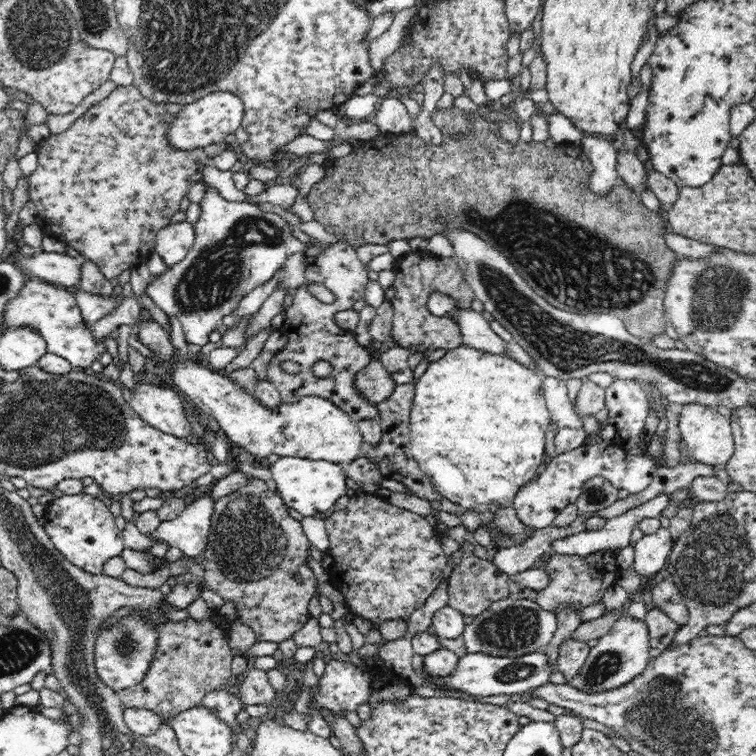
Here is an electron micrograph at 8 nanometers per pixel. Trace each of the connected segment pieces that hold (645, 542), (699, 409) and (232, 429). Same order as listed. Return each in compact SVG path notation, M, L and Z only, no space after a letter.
M660 527L652 534L644 535L634 547L632 568L641 576L652 576L667 562L674 542L667 528Z
M700 404L684 405L679 416L679 430L685 448L694 461L712 465L713 467L723 466L735 452L730 421L711 407Z
M140 319L137 326L138 340L154 352L161 370L172 373L174 385L208 415L214 427L222 430L227 439L250 453L253 461L264 463L268 455L275 454L344 464L362 456L363 437L356 421L332 402L318 396L306 396L299 402L282 403L278 409L268 409L238 388L224 372L213 371L193 357L176 359L171 336L154 319Z

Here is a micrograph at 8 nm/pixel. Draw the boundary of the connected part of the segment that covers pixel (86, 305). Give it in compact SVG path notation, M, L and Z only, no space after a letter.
M74 287L70 290L76 297L83 323L86 326L93 326L94 322L100 320L106 314L114 312L122 299L122 294L116 298L112 297L112 294L107 297L100 297L100 295L88 293L80 287Z

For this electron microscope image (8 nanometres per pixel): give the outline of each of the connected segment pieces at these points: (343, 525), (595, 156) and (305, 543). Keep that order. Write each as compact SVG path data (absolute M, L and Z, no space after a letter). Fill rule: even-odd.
M365 492L351 497L344 510L332 510L324 519L330 537L328 552L333 557L333 571L341 580L341 584L335 585L346 597L350 614L370 621L376 628L388 620L407 621L418 608L424 606L426 599L440 584L449 556L442 551L441 537L436 534L435 526L421 515Z
M601 135L587 136L581 140L583 152L593 166L588 178L589 189L599 196L604 196L616 186L618 180L618 151Z
M252 477L242 488L216 501L208 544L199 561L205 570L202 586L213 590L225 601L235 602L238 616L236 620L248 624L254 630L257 642L284 642L293 638L293 634L311 618L308 605L312 596L318 593L316 575L304 563L312 558L308 553L310 546L311 542L301 523L289 516L281 496L270 491L264 480ZM296 574L302 580L298 581L294 577Z

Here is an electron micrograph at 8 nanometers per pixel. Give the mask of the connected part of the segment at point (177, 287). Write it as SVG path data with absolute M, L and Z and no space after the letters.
M207 186L203 199L200 201L201 215L194 223L195 239L186 258L147 286L147 295L168 316L176 316L184 331L184 338L192 344L204 346L209 342L208 335L218 334L222 328L221 320L227 314L232 314L240 300L254 288L266 284L286 262L288 256L296 252L304 252L307 244L292 235L291 226L274 212L263 212L251 203L230 202L220 196L216 188Z

